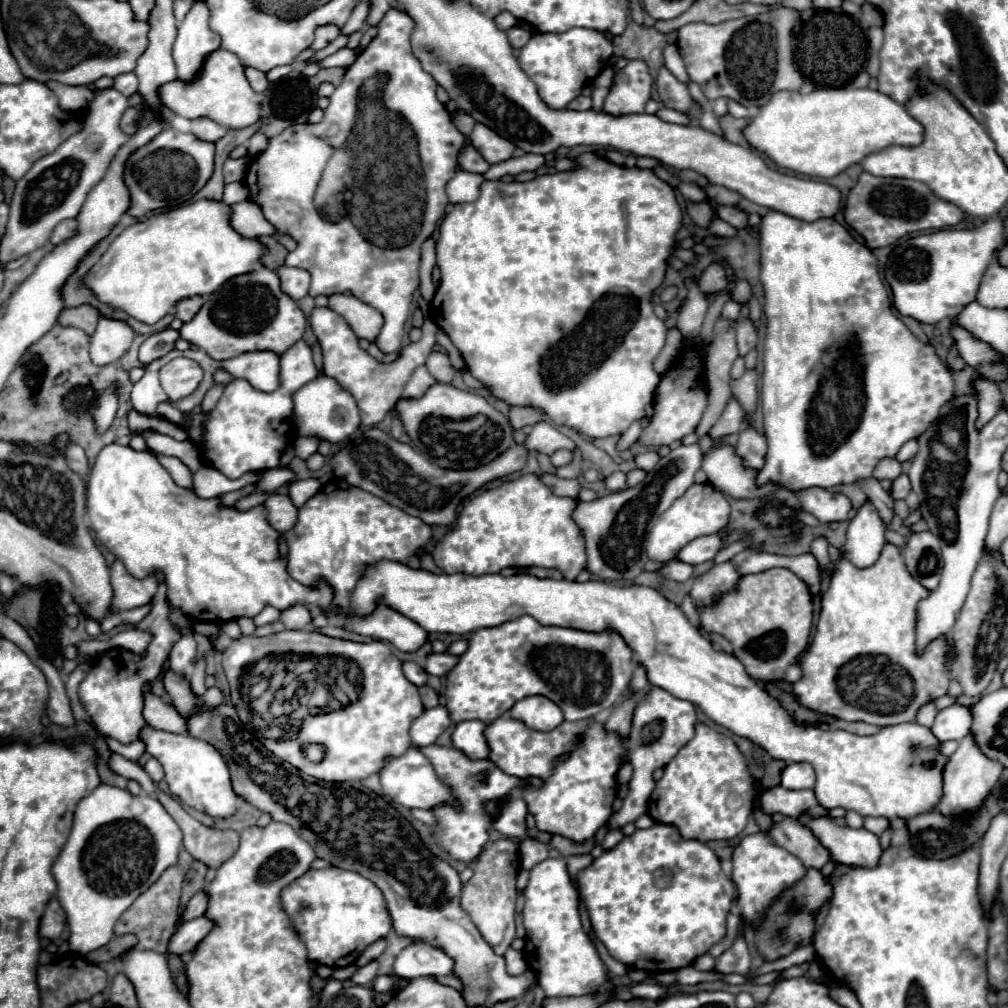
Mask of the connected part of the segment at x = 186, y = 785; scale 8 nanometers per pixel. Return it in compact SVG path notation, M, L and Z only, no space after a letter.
M144 725L138 733L138 739L146 745L146 753L158 759L164 767L164 781L170 787L170 793L180 799L184 805L190 805L212 817L230 817L236 811L238 797L232 791L230 773L222 755L206 741L194 739L188 733L172 735L168 731L156 731L154 727Z

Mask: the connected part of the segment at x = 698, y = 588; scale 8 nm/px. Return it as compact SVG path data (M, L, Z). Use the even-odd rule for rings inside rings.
M730 561L712 565L712 569L708 573L704 573L702 577L698 577L694 581L694 585L690 589L690 597L696 605L708 605L708 603L716 601L722 591L734 589L738 579L740 579L740 575Z

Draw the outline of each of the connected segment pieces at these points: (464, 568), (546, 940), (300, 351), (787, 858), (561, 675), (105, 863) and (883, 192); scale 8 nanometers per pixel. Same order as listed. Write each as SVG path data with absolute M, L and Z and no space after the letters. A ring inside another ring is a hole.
M522 475L514 481L502 481L496 489L480 491L478 495L464 501L458 513L458 521L446 537L436 543L432 557L444 573L464 573L464 575L486 575L500 573L504 567L552 567L558 569L564 579L576 579L576 575L586 567L584 539L576 523L572 521L572 511L576 507L574 499L554 495L538 475Z
M548 857L530 871L530 881L524 889L526 905L524 905L524 927L526 927L526 947L524 947L524 957L530 965L530 969L538 975L538 983L544 989L548 997L576 997L576 995L594 995L608 983L610 975L598 957L592 941L588 939L586 931L582 929L580 923L580 913L578 913L578 891L570 883L568 871L566 871L566 859L564 857Z
M304 341L292 345L280 359L280 385L272 393L262 393L250 387L244 379L232 379L224 389L216 409L204 429L204 457L202 461L216 467L228 479L238 479L248 471L266 471L278 467L282 449L292 443L292 395L318 375L312 351Z
M760 831L744 837L732 853L732 881L736 885L736 909L740 917L752 927L752 923L756 923L756 915L760 915L760 911L764 911L764 907L784 891L784 887L792 887L792 883L804 879L804 871L808 871L804 863L800 863L796 855L788 855L784 847L776 847L766 833Z
M522 615L498 627L478 629L472 633L466 653L460 655L456 667L452 667L452 671L446 675L444 697L450 717L456 723L466 719L480 719L484 723L490 723L496 717L504 715L516 701L530 695L544 695L552 699L562 709L566 721L578 721L594 717L600 711L610 709L614 703L618 703L628 691L634 667L636 661L632 649L614 631L586 633L578 629L544 627L534 617Z
M100 783L88 797L84 797L74 813L74 825L68 841L56 859L52 873L58 883L58 901L66 911L70 927L70 951L86 955L114 937L114 923L118 917L134 903L134 899L144 893L166 867L178 861L178 851L182 849L182 831L176 821L166 813L158 799L150 795L130 795L126 789Z
M866 171L860 175L858 183L848 191L846 203L844 203L846 223L864 237L866 247L870 247L870 249L892 245L906 233L952 227L952 225L960 223L962 217L964 217L964 213L960 207L940 199L922 181L874 177ZM858 201L860 201L860 207L858 207Z

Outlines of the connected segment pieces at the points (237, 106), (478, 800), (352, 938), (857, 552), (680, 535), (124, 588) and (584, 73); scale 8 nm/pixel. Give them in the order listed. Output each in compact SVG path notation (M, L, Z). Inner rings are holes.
M218 49L212 55L208 55L208 59L204 61L204 67L200 69L200 75L196 75L196 79L192 79L188 83L184 83L182 79L174 79L172 83L160 85L158 97L176 115L182 115L186 119L210 117L212 121L216 121L228 129L242 129L260 119L260 109L254 103L254 91L244 77L244 67L240 65L236 55L232 55L230 51L224 51L224 49Z
M428 745L428 747L420 747L420 751L424 751L424 755L432 761L438 777L450 785L454 797L458 797L464 807L462 813L454 811L452 807L434 809L434 813L438 817L438 827L436 827L434 835L440 839L442 847L450 853L450 857L470 863L480 855L480 851L484 849L484 845L488 841L490 819L494 817L498 803L504 801L512 793L512 789L520 787L522 781L502 773L490 759L470 761L466 755L462 755L454 747Z
M340 867L310 869L282 889L282 907L308 949L308 959L326 967L354 965L360 953L392 929L380 889L366 877Z
M870 499L858 509L856 517L850 521L846 543L842 545L842 555L850 559L856 567L872 565L882 551L884 539L884 523L880 521L876 509L872 507Z
M708 483L692 485L680 499L676 499L670 505L668 511L664 511L664 515L652 527L646 541L646 553L654 561L662 561L662 563L672 561L672 557L676 557L676 553L692 539L720 531L728 523L728 515L730 515L730 503L726 501L722 491L716 491Z
M114 561L110 567L110 579L114 587L114 601L116 609L134 609L152 601L158 581L156 575L148 575L144 579L136 579L130 575L122 561Z
M568 29L564 33L536 33L522 47L518 61L520 61L520 67L524 69L524 73L536 83L540 99L544 99L544 103L548 103L548 107L552 107L552 109L564 109L572 99L582 95L586 81L600 75L600 71L608 65L610 55L612 55L612 43L606 39L604 33L592 31L592 29Z

